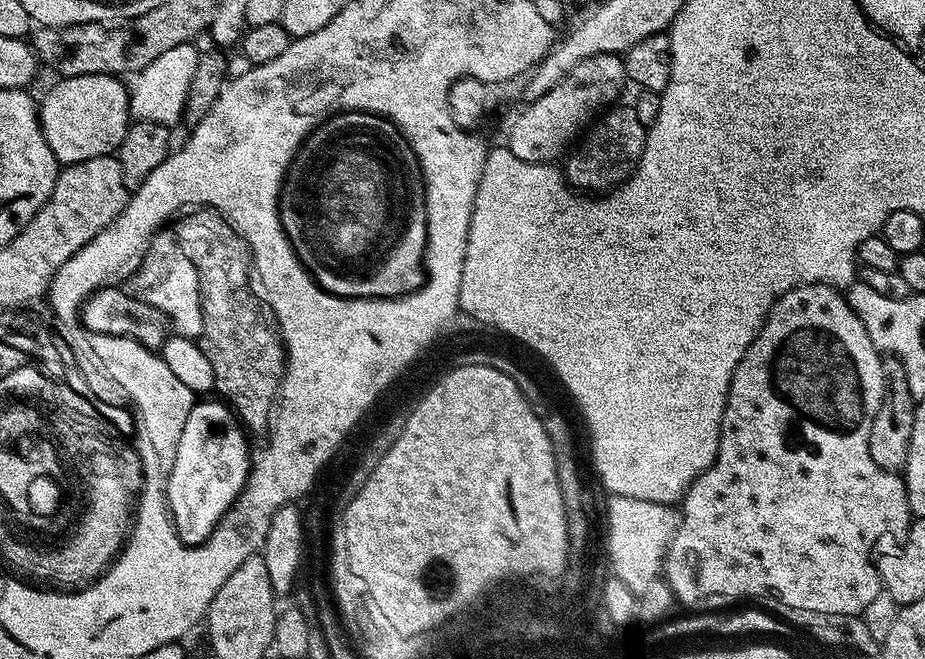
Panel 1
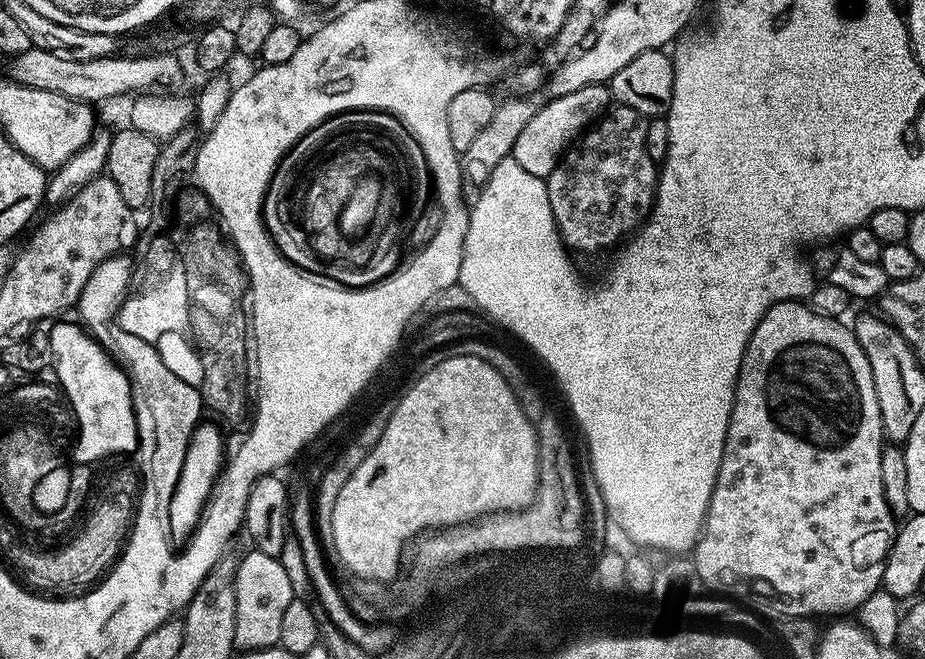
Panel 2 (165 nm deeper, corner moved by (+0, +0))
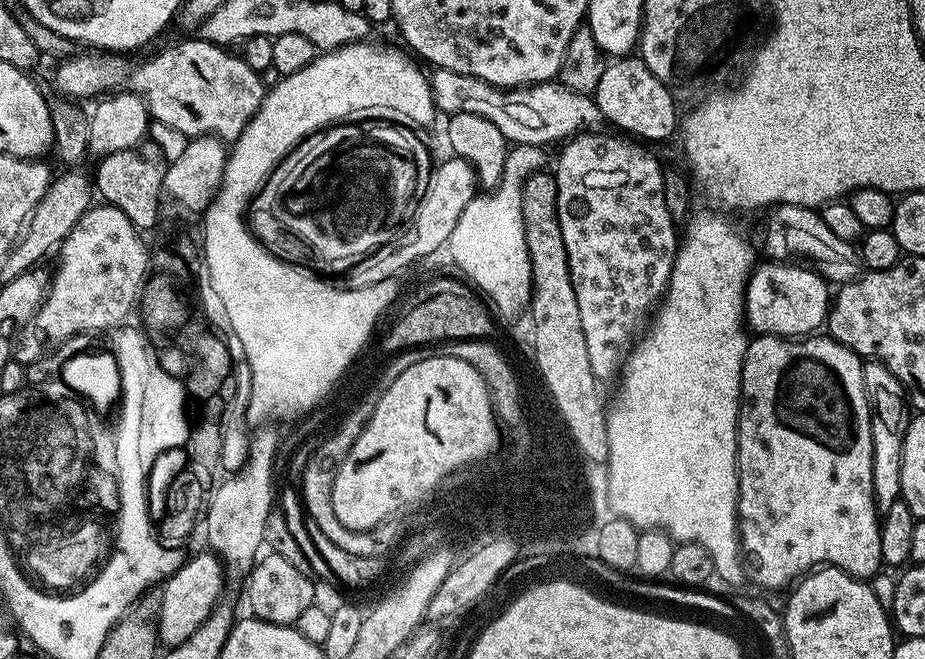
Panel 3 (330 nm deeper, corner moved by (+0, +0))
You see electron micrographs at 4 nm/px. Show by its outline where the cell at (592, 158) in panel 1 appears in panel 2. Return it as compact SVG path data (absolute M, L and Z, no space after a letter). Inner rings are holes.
M621 104L609 107L604 115L573 143L558 162L558 166L546 177L550 210L554 214L554 222L558 226L565 248L573 253L615 249L647 220L652 212L652 204L656 201L658 164L647 153L646 132L645 117L640 116L638 110L630 110L630 106Z

